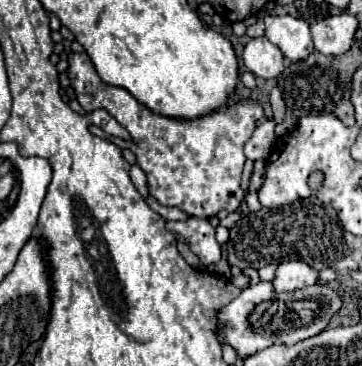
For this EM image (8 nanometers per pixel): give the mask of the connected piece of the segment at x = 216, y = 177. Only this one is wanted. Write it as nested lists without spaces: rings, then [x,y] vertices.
[[[86,53],[68,55],[68,77],[76,91],[76,99],[86,113],[106,109],[122,127],[128,129],[130,139],[120,141],[106,135],[96,125],[90,125],[90,133],[114,141],[118,147],[126,147],[136,155],[138,165],[146,173],[148,191],[164,207],[178,207],[188,217],[210,219],[218,211],[236,211],[242,203],[244,191],[240,189],[240,177],[244,167],[244,143],[252,137],[256,121],[264,117],[262,105],[234,103],[212,115],[182,121],[152,113],[148,107],[138,103],[126,89],[104,83],[90,57]]]

